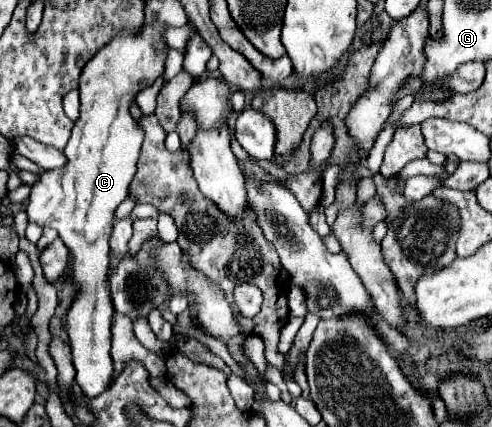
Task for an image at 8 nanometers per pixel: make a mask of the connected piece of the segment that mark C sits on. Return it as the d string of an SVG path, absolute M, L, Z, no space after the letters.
M143 25L139 33L119 33L109 45L105 45L85 67L79 79L79 93L81 93L81 117L77 119L71 139L65 147L65 155L69 157L67 165L63 169L45 171L37 185L31 189L29 205L27 205L27 217L29 223L37 223L43 227L51 227L59 233L63 243L69 247L69 253L73 255L73 279L79 287L77 297L73 299L65 323L67 333L71 339L71 355L73 365L77 369L77 383L81 391L87 397L101 395L111 381L113 375L113 359L111 359L111 317L115 315L109 287L107 287L107 271L109 271L109 235L113 231L113 217L117 205L127 197L129 183L135 175L135 165L139 157L139 149L143 143L143 129L139 123L131 117L129 107L135 101L135 95L153 85L153 81L163 73L165 69L165 57L167 47L163 47L161 41L161 29Z

